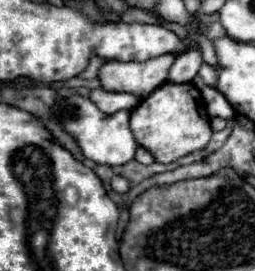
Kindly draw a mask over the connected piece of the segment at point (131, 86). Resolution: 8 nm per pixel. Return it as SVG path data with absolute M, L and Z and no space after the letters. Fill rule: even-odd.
M161 55L143 63L121 63L107 61L99 69L99 81L105 91L113 93L133 93L137 99L145 99L159 85L167 81L169 67L173 65L175 55Z

